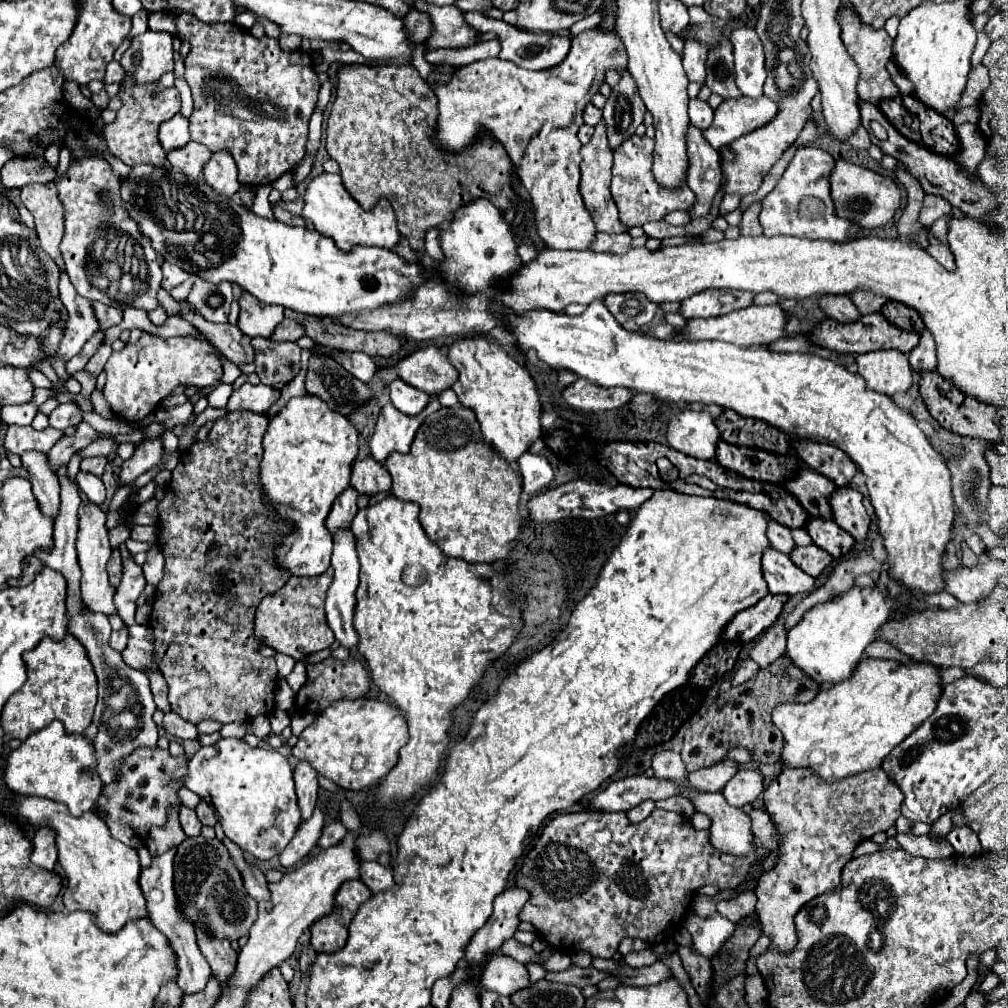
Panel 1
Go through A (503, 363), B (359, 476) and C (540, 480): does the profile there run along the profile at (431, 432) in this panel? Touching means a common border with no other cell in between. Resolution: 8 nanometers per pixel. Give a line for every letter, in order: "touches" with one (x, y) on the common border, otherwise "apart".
A: touches (482, 436)
B: touches (390, 478)
C: touches (520, 478)

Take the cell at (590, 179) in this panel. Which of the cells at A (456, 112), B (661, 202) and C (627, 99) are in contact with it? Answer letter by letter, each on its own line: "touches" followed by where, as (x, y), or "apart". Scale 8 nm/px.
A: touches (581, 194)
B: touches (611, 194)
C: touches (606, 136)

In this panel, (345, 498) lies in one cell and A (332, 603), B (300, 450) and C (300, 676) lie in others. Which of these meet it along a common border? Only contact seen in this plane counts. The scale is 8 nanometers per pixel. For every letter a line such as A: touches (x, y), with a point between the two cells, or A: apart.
A: touches (340, 526)
B: touches (331, 508)
C: apart

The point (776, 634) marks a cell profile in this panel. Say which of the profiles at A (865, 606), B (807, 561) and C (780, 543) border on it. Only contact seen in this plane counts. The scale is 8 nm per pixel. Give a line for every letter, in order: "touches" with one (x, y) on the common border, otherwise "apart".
A: touches (786, 642)
B: apart
C: apart

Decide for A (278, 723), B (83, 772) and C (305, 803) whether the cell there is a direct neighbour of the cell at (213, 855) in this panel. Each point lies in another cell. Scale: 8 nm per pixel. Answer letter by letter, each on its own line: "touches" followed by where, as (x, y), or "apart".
A: apart
B: apart
C: apart

